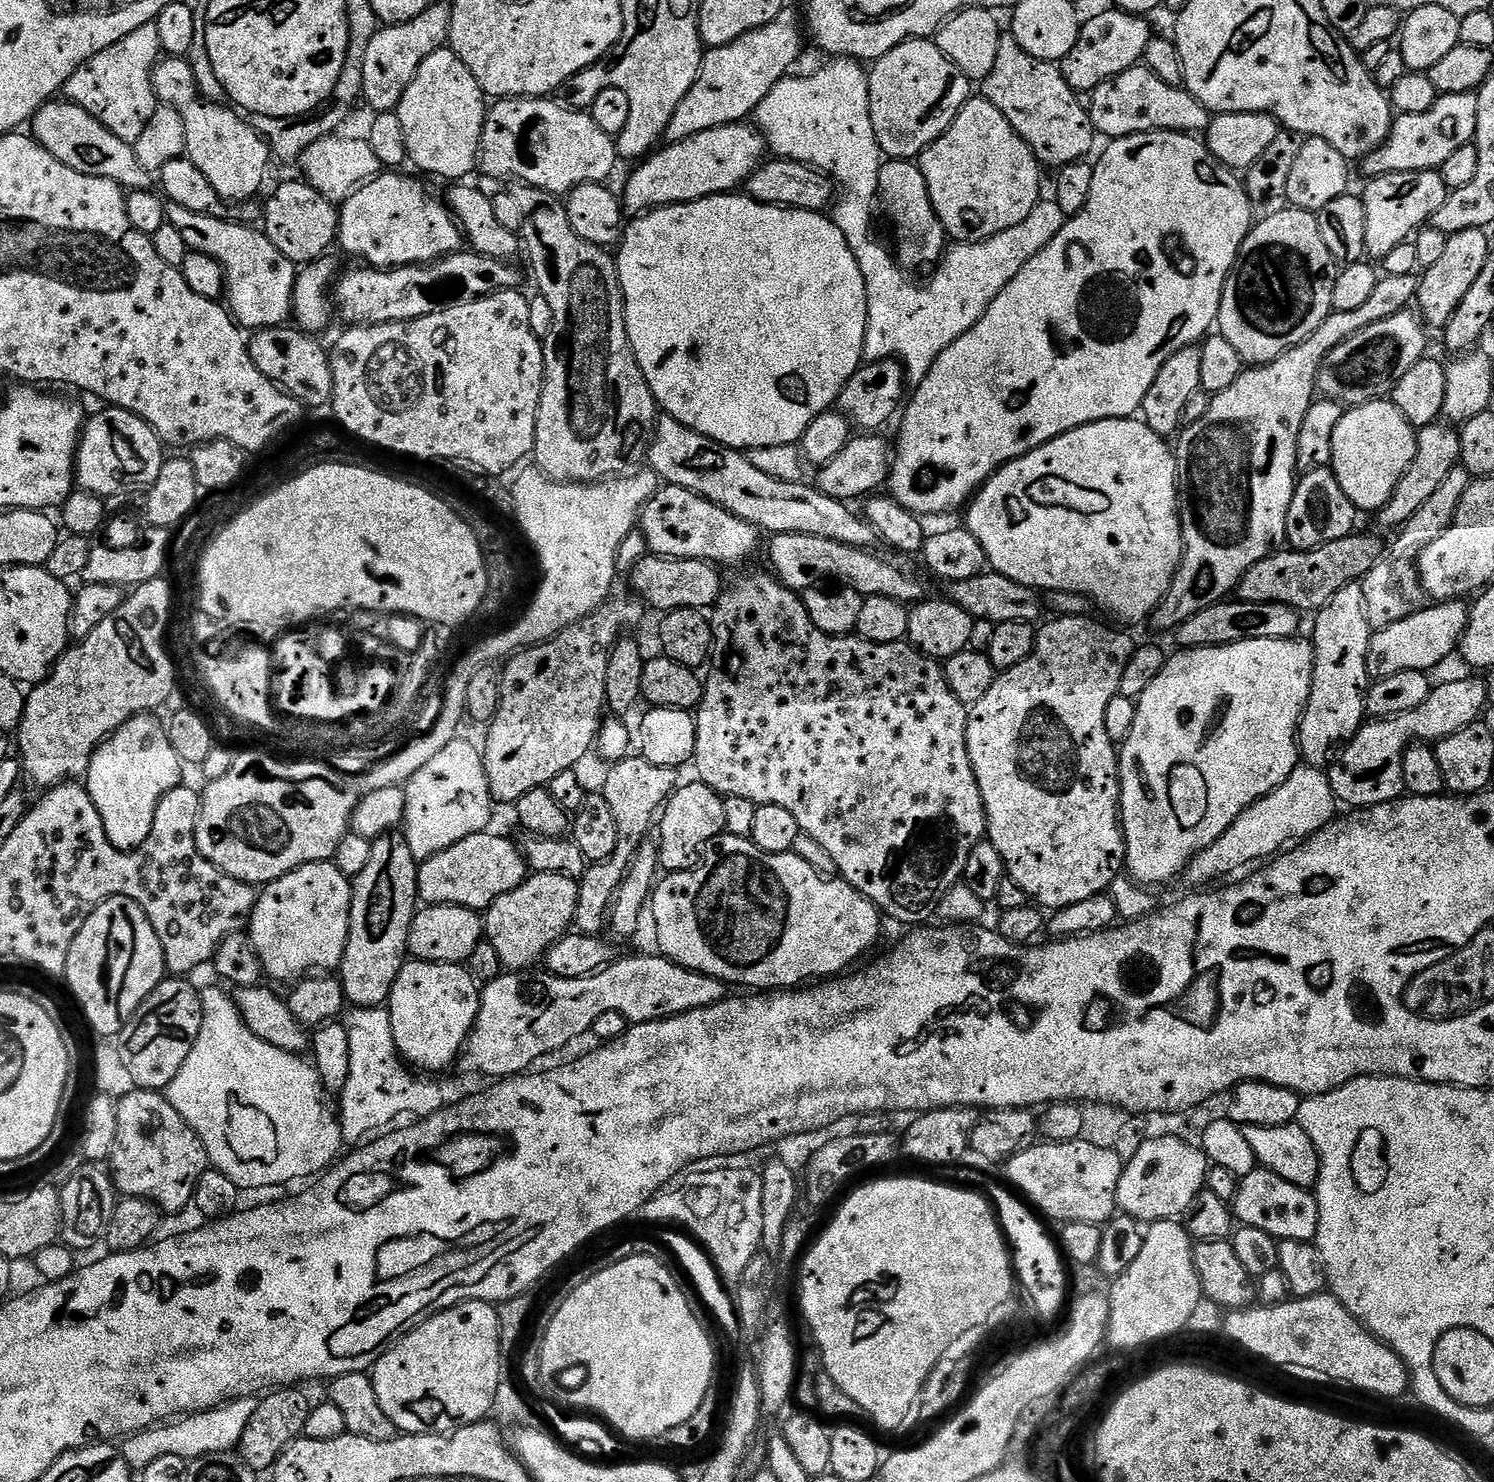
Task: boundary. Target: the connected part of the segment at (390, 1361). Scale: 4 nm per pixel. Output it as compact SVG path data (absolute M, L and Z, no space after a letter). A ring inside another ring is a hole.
M466 1300L455 1304L422 1322L412 1332L399 1337L392 1347L372 1365L370 1375L374 1394L378 1394L378 1406L382 1406L386 1418L394 1422L397 1433L409 1436L443 1436L457 1432L471 1424L479 1424L496 1406L502 1357L500 1354L500 1313L485 1300Z

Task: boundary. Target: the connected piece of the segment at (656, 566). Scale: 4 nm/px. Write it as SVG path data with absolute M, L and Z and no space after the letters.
M646 554L630 573L632 588L649 609L657 608L660 614L679 608L708 610L715 605L722 591L721 569L704 560L671 560L669 556Z

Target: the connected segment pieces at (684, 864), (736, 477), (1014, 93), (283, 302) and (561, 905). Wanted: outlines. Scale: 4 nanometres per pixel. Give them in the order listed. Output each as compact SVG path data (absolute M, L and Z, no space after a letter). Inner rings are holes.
M693 782L681 783L664 805L658 817L658 832L660 828L660 867L665 873L690 872L699 866L704 849L714 838L725 835L726 810L724 797L720 796L710 786Z
M661 415L657 419L646 460L652 463L649 464L651 471L665 485L682 486L765 533L777 536L810 534L814 538L830 538L830 542L866 549L871 549L872 543L877 543L877 534L868 521L863 515L856 513L855 516L845 501L822 494L819 488L808 482L778 482L778 478L770 478L770 474L762 474L762 470L757 470L743 451L714 442L682 426L682 422L673 416Z
M1011 34L1001 35L994 70L982 81L982 88L983 99L1006 114L1010 126L1014 126L1022 142L1030 146L1041 165L1048 167L1049 164L1052 170L1059 170L1089 155L1094 129L1085 101L1072 91L1053 61L1026 54Z
M173 203L166 208L167 223L173 224L182 233L189 250L206 254L220 264L224 272L226 307L241 328L259 330L287 325L292 316L297 265L286 258L286 254L282 254L282 250L278 250L278 246L274 246L259 227L228 219L194 214L194 210L186 210Z
M532 872L518 890L502 894L487 908L483 917L486 940L498 950L498 958L505 969L520 974L535 969L532 967L543 961L550 946L558 943L573 927L579 893L579 883L562 874Z

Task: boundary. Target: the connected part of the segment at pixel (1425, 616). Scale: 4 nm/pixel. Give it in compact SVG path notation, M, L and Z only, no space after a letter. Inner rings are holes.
M1445 600L1430 607L1415 609L1410 615L1386 628L1377 629L1367 647L1369 679L1393 677L1404 672L1430 672L1459 649L1461 638L1469 624L1469 605L1463 600Z

